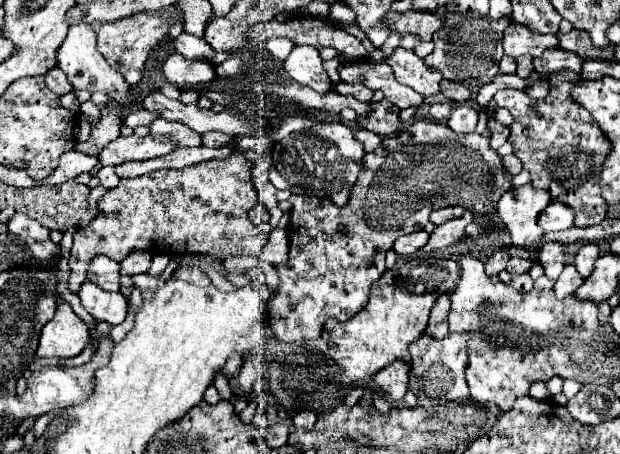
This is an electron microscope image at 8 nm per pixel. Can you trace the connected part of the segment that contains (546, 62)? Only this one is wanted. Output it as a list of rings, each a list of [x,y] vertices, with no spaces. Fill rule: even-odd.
[[[561,47],[549,49],[549,51],[545,51],[541,57],[533,59],[535,71],[541,73],[543,77],[547,77],[549,73],[561,71],[561,69],[573,69],[573,71],[579,71],[579,69],[581,69],[581,63],[583,63],[583,57],[579,57],[579,55],[573,53],[573,51],[561,49]]]

